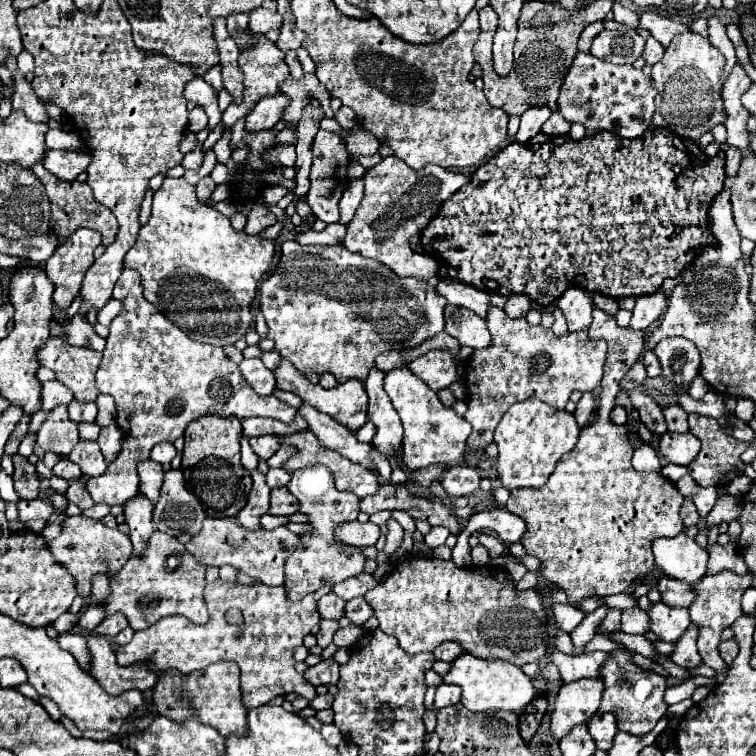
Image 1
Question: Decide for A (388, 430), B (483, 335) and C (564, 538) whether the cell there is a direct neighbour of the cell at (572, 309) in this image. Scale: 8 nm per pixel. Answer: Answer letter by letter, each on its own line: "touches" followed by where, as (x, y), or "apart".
A: apart
B: apart
C: touches (591, 318)

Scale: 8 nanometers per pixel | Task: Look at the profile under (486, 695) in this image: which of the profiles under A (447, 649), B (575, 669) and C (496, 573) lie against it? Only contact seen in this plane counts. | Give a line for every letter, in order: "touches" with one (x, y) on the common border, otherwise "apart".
A: touches (456, 657)
B: apart
C: touches (492, 658)

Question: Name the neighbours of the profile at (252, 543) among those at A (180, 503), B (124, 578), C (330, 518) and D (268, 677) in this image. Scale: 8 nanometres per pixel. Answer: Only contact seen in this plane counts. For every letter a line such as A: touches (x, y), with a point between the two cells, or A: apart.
A: touches (200, 528)
B: touches (194, 556)
C: touches (290, 555)
D: touches (269, 585)

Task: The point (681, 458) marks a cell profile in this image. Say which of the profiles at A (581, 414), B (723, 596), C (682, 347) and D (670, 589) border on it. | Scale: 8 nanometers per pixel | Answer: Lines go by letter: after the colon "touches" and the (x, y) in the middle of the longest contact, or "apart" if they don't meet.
A: apart
B: apart
C: apart
D: apart

